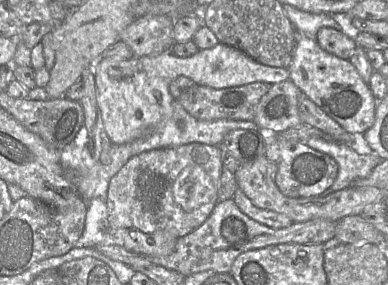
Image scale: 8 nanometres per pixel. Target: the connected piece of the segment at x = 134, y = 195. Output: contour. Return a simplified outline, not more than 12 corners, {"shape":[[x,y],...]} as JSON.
{"shape":[[220,145],[131,157],[109,225],[182,237],[218,201]]}

